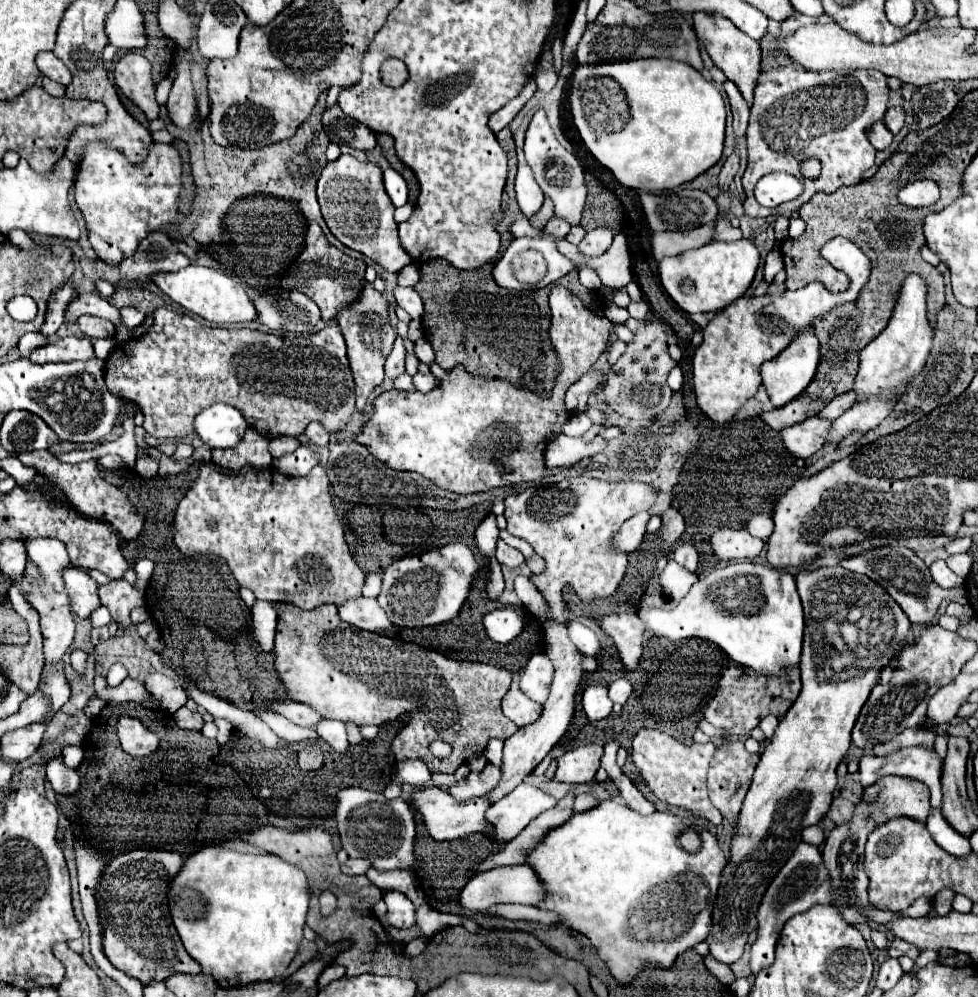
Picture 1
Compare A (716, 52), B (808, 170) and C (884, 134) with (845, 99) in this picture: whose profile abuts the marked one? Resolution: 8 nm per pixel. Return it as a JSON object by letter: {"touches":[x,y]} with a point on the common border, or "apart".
{"A":{"touches":[754,88]},"B":{"touches":[807,159]},"C":{"touches":[867,135]}}

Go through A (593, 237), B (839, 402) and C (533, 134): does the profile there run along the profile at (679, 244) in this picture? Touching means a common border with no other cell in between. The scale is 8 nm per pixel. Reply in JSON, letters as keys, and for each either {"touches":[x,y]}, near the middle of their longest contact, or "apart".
{"A":"apart","B":"apart","C":"apart"}

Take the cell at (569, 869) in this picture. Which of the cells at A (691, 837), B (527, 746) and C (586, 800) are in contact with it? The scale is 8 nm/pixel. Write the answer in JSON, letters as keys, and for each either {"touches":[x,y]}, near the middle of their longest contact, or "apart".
{"A":{"touches":[682,846]},"B":"apart","C":{"touches":[587,809]}}

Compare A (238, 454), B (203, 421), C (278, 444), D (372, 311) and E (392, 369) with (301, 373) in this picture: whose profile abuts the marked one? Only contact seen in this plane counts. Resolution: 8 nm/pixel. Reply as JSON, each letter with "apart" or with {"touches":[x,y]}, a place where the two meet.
{"A":{"touches":[259,432]},"B":{"touches":[227,404]},"C":{"touches":[283,435]},"D":{"touches":[348,363]},"E":"apart"}

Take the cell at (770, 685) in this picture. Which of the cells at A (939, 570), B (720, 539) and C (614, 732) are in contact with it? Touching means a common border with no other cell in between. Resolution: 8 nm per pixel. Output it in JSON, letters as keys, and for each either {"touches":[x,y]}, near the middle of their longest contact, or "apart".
{"A":"apart","B":"apart","C":{"touches":[715,691]}}

